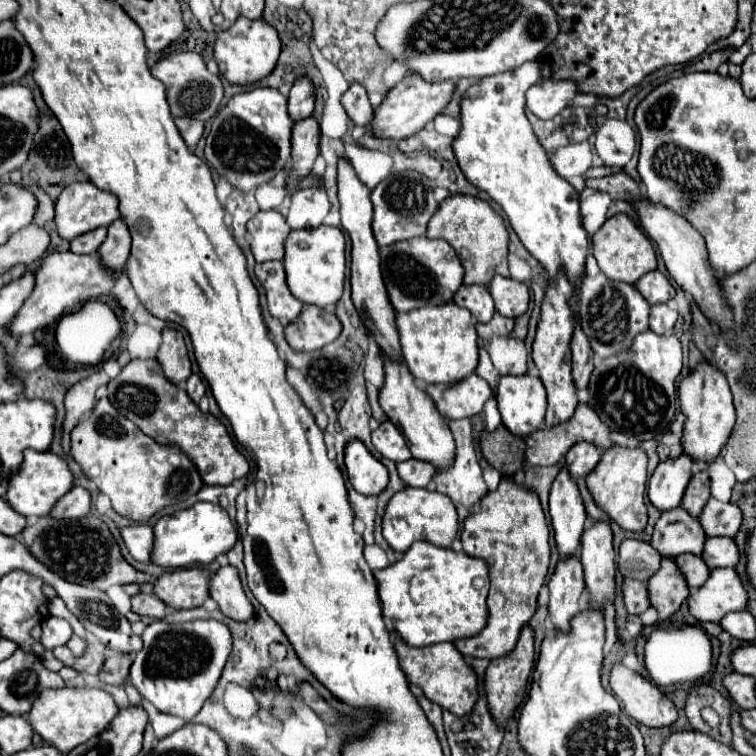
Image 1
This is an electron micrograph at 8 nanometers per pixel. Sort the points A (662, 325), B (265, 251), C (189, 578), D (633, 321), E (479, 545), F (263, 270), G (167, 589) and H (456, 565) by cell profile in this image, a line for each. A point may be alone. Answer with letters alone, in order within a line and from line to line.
A
B
C G
D
E
F
H

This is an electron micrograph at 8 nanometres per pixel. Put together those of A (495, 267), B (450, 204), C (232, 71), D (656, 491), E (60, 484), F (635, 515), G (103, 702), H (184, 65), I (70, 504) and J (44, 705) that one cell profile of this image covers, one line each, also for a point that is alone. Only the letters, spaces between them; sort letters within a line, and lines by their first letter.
A B
C
D
E
F
G J
H
I

